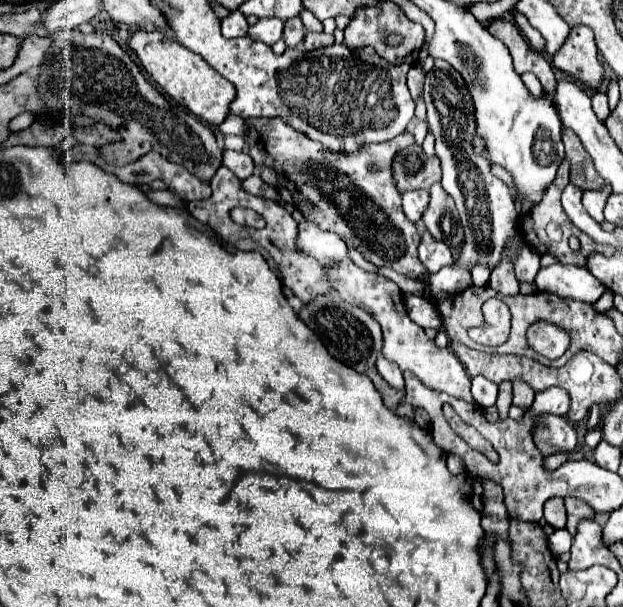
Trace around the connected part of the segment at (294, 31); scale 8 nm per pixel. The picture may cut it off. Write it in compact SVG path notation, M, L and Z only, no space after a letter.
M299 16L285 22L283 40L285 40L287 48L295 48L299 42L303 42L303 36L305 36L305 30L303 30L303 24L301 24L301 18Z

